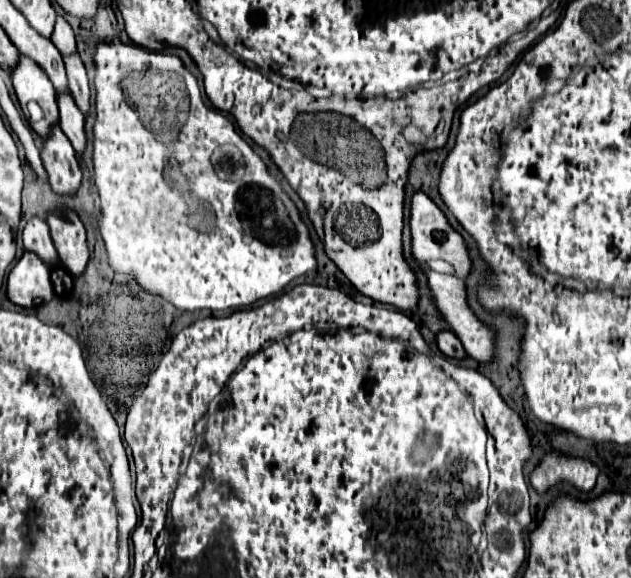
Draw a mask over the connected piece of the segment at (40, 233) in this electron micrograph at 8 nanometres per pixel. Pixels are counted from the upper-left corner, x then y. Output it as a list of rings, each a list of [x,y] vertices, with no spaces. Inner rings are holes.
[[[31,217],[23,229],[23,245],[27,251],[33,251],[37,253],[47,265],[55,265],[59,263],[59,257],[57,257],[57,251],[55,251],[55,245],[51,241],[51,235],[49,235],[49,227],[47,223],[41,219],[41,217]]]

